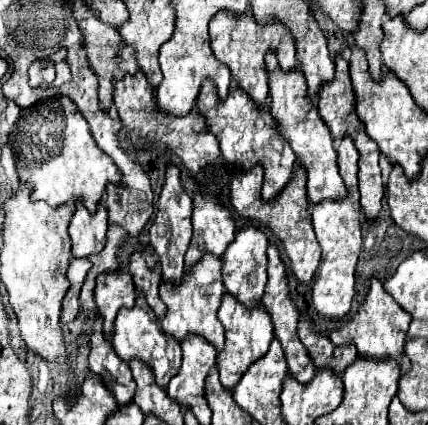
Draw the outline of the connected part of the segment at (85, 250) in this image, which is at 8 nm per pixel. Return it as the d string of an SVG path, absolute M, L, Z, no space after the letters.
M79 200L75 216L69 224L69 236L73 242L73 256L87 258L97 254L105 246L105 232L107 232L107 208L101 202L97 210L91 214L83 202Z

